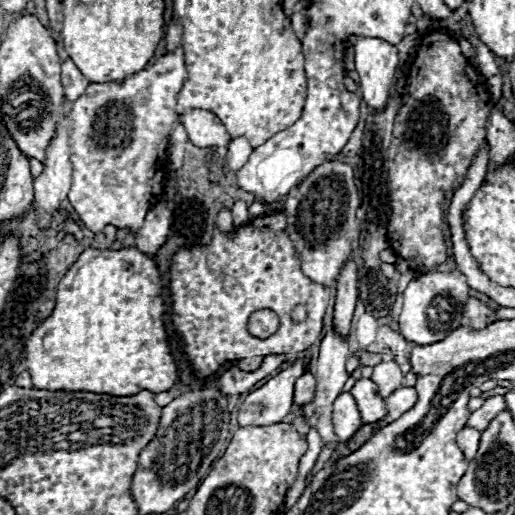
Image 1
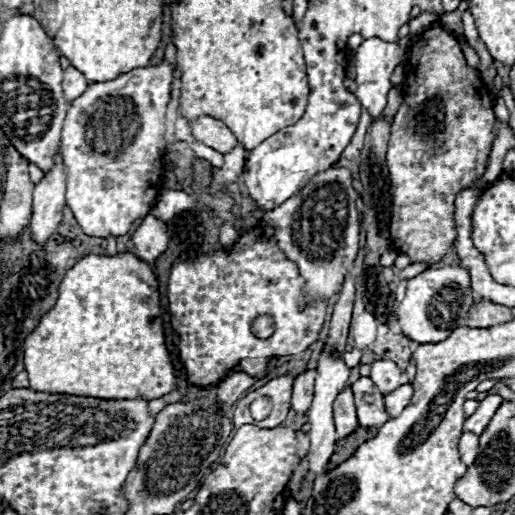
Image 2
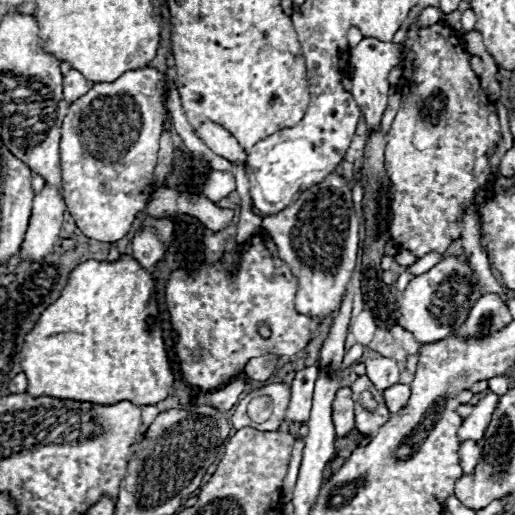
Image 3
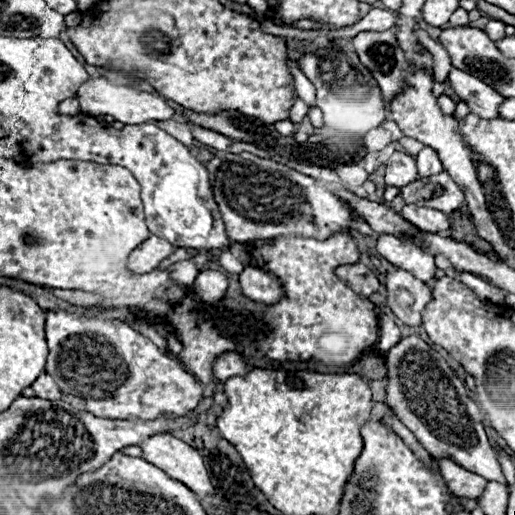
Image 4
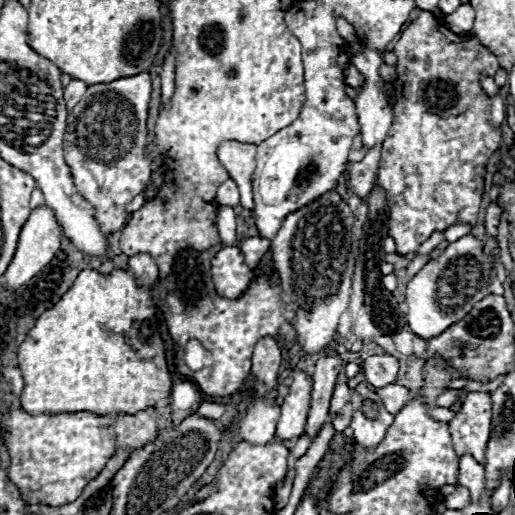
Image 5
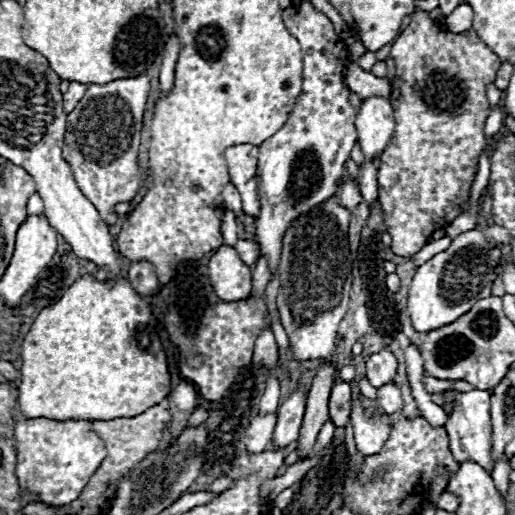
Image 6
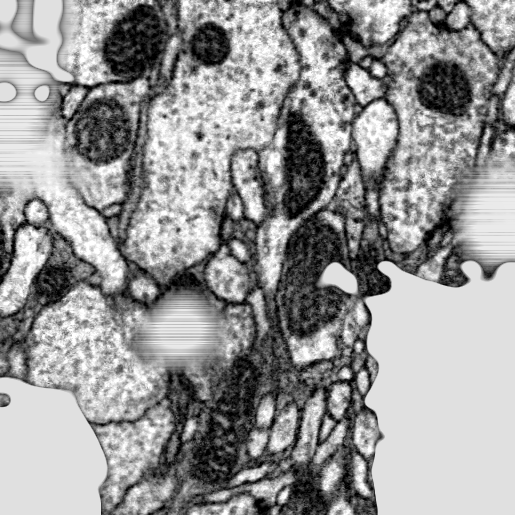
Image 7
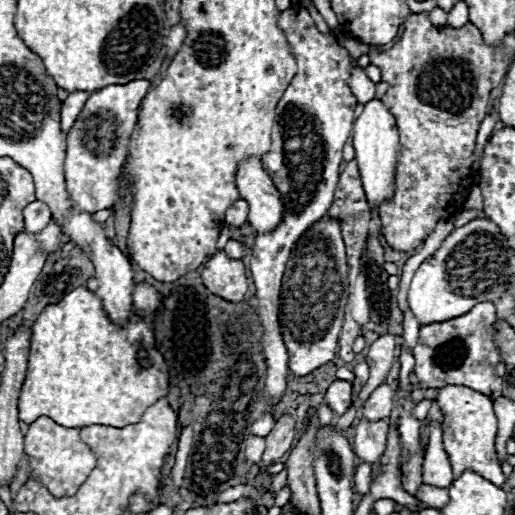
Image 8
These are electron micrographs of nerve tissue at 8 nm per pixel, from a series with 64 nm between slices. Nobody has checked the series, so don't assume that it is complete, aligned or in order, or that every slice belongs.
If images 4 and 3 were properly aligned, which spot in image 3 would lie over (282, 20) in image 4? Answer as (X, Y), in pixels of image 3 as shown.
(493, 216)

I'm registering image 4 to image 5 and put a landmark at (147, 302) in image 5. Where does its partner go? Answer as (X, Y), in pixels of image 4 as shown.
(270, 376)

